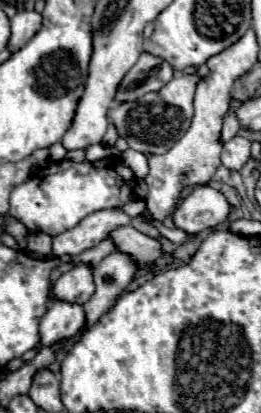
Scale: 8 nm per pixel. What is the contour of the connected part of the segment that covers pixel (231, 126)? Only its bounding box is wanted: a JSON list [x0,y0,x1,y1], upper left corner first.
[222,102,240,142]

